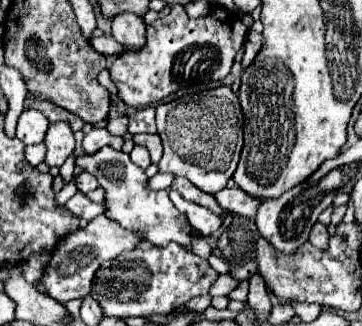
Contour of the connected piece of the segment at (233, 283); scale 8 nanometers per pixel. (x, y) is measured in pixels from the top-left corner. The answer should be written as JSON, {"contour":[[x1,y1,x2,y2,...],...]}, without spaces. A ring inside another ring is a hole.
{"contour":[[221,275,221,277,217,279,217,283,211,285,209,295,211,295,211,297,215,297,215,295,229,295,237,285,239,285,237,279,229,279,229,275]]}

